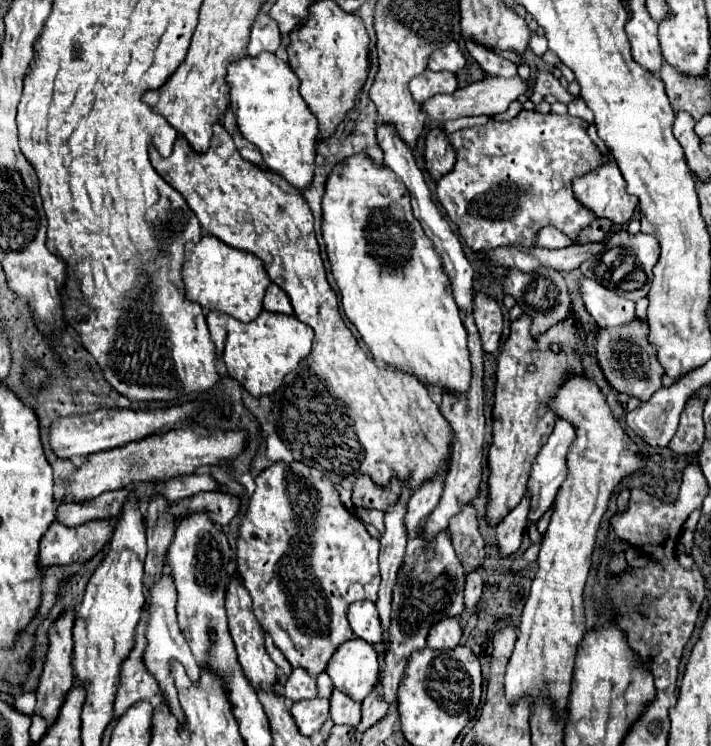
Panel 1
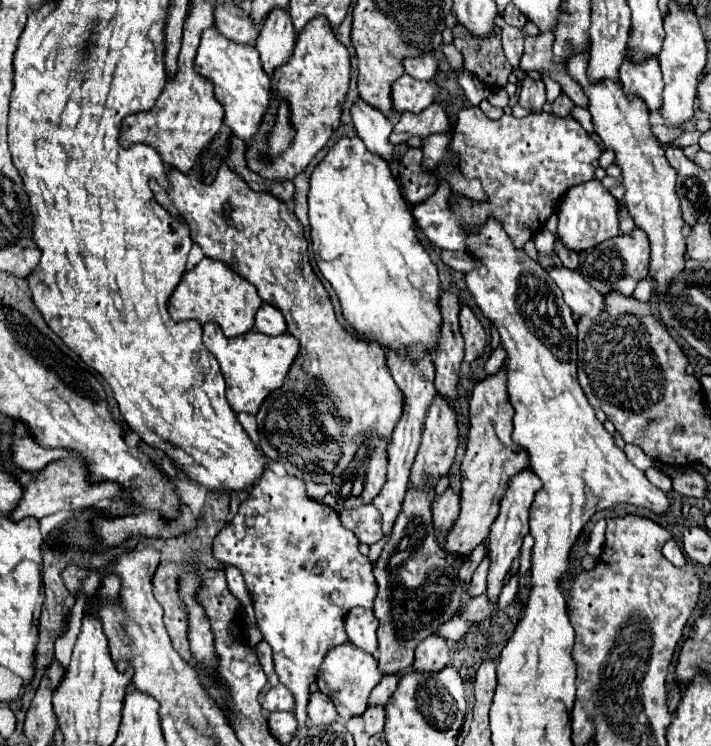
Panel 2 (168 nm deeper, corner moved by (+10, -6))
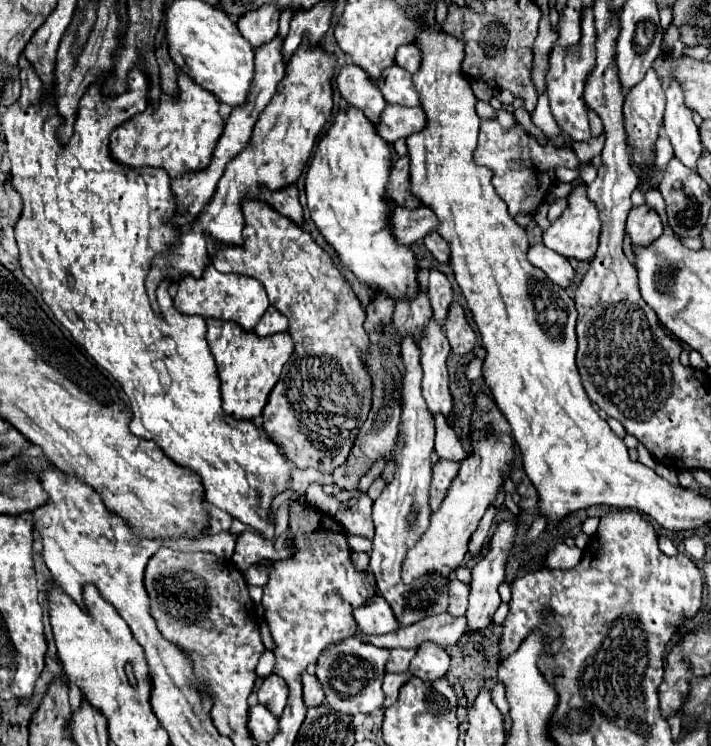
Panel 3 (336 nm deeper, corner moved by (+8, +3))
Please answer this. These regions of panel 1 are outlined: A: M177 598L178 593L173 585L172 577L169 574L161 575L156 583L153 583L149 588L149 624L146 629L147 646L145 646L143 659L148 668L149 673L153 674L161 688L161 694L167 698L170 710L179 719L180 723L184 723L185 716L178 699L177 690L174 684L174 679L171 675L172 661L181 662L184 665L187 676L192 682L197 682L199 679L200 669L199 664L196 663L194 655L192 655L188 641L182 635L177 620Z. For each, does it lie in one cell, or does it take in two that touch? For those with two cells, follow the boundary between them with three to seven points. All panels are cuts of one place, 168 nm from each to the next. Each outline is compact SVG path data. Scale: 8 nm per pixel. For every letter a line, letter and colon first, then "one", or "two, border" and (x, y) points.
A: one

